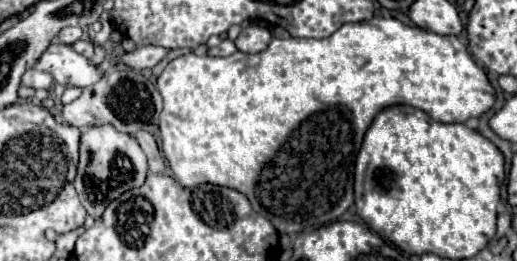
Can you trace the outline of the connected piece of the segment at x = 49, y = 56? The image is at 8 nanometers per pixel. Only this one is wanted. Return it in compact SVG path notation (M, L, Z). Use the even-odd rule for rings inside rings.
M50 44L34 68L52 74L62 86L90 86L102 78L102 72L68 44Z

